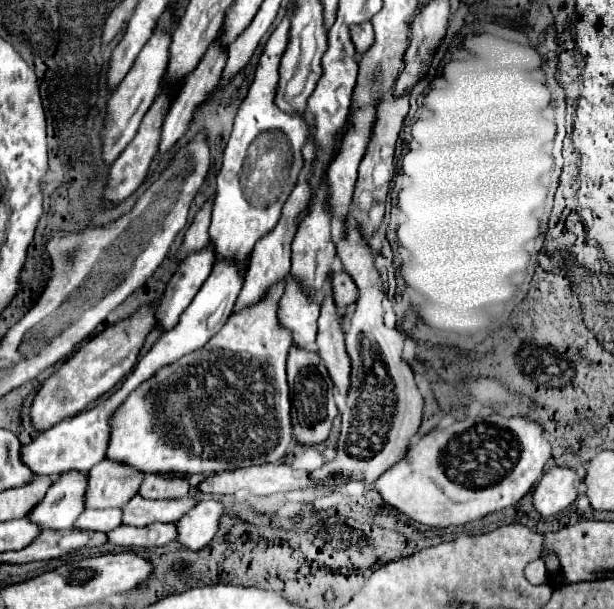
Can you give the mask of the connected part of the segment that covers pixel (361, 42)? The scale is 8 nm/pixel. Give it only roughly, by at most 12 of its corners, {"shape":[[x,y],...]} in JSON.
{"shape":[[369,21],[349,25],[355,51],[363,55],[373,45]]}

